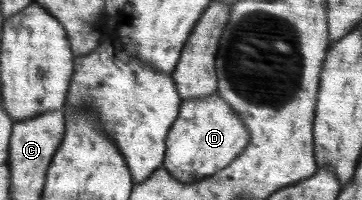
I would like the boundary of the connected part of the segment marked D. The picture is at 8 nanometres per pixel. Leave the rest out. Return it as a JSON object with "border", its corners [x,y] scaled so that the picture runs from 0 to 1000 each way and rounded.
{"border":[[[602,455],[552,490],[503,500],[503,555],[483,605],[486,640],[464,655],[464,800],[450,800],[450,835],[503,915],[555,905],[624,840],[691,710],[691,660],[669,620],[663,575]]]}

